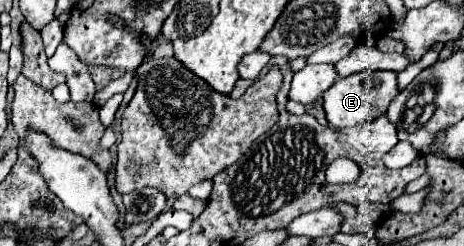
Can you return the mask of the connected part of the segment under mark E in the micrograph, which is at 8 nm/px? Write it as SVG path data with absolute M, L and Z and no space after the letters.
M362 71L350 77L338 79L326 93L324 93L324 111L326 119L332 127L354 127L360 123L368 123L386 113L390 101L398 97L398 73L394 71Z

